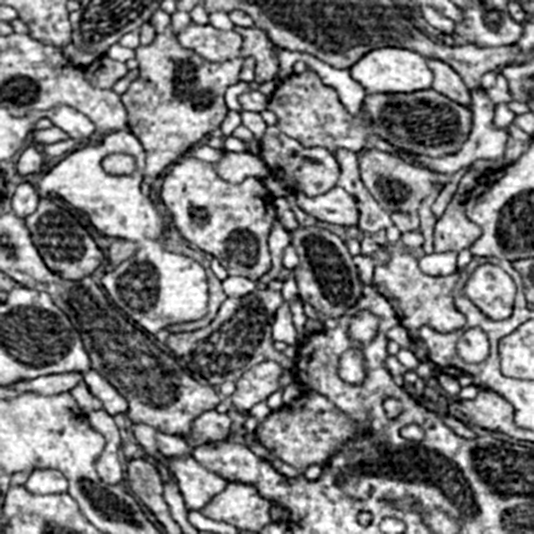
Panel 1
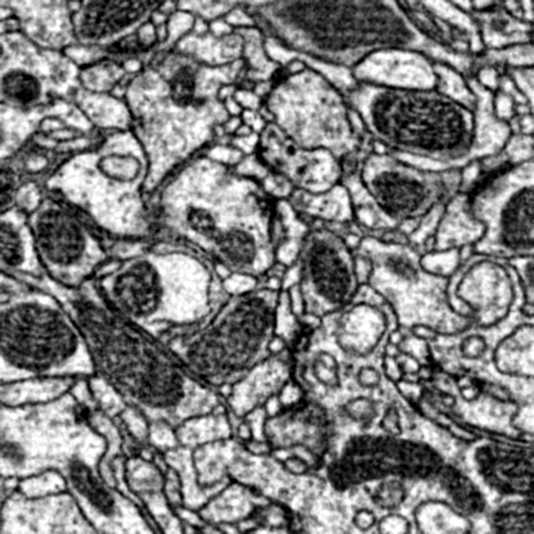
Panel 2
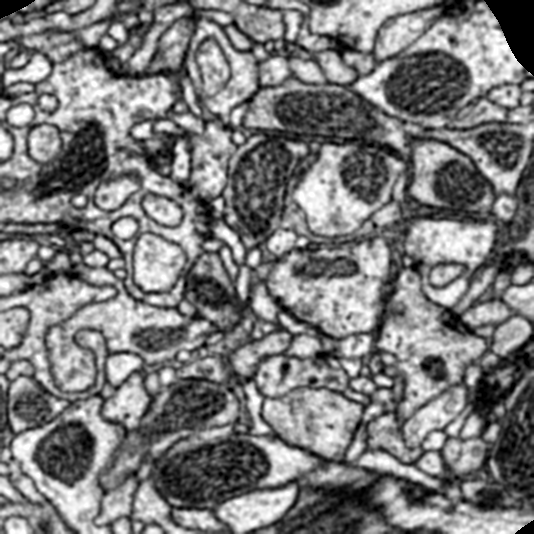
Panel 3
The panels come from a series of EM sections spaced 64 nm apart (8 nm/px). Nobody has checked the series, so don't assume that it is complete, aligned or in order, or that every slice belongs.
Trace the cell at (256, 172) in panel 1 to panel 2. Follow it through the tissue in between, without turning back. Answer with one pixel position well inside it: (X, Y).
(251, 166)

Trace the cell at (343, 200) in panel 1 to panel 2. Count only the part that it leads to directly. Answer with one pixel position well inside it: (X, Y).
(336, 206)

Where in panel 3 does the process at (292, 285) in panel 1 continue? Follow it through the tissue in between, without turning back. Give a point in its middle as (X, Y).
(241, 288)

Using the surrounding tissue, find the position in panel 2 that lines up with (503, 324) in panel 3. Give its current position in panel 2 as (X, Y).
(98, 93)

